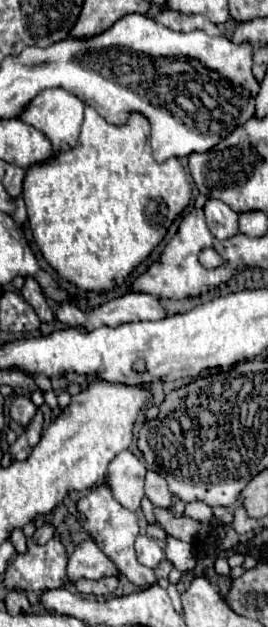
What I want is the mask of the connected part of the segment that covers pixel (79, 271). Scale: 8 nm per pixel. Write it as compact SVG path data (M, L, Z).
M87 107L79 145L59 153L49 163L29 167L23 183L23 199L29 213L29 227L47 263L77 289L105 293L123 285L131 271L151 255L167 235L167 227L189 205L191 187L179 159L157 163L151 157L149 121L145 117L133 113L127 125L119 127L99 119L97 111Z

